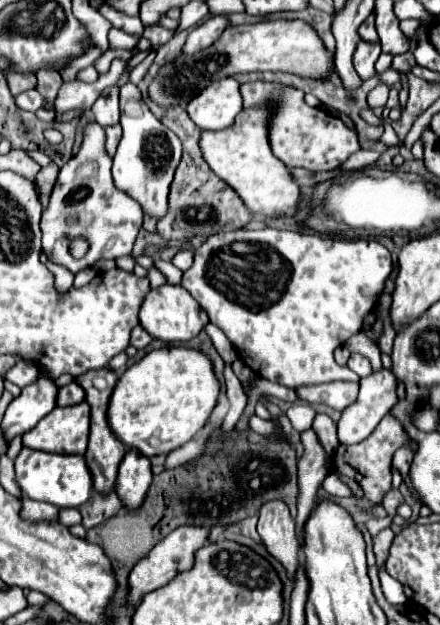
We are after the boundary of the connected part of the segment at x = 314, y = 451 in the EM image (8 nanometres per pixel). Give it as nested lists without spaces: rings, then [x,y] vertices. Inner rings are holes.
[[[314,430],[302,432],[302,444],[306,446],[306,452],[304,452],[302,460],[298,462],[300,496],[298,496],[298,516],[296,516],[296,532],[298,532],[300,544],[302,544],[304,524],[306,524],[308,516],[310,516],[310,512],[314,510],[316,490],[318,490],[318,486],[322,484],[322,480],[328,474],[328,470],[326,470],[326,458],[328,456],[322,450]]]

